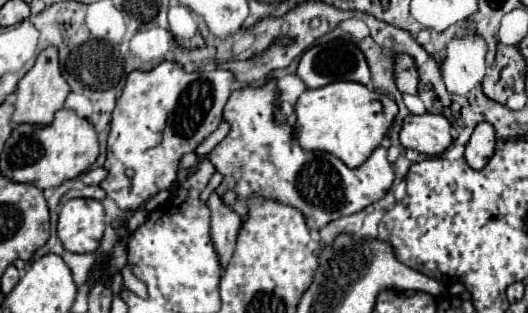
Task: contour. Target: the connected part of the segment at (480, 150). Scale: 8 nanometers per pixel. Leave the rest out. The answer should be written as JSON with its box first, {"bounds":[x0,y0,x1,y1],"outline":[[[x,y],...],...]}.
{"bounds":[465,122,495,170],"outline":[[[481,122],[475,126],[465,146],[465,160],[473,170],[483,170],[493,152],[495,152],[495,130],[491,124]]]}

